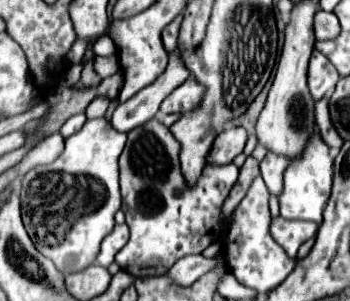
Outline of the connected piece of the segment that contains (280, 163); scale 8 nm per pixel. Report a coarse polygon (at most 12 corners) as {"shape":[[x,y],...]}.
{"shape":[[266,153],[260,163],[268,191],[280,195],[282,173],[290,161]]}

